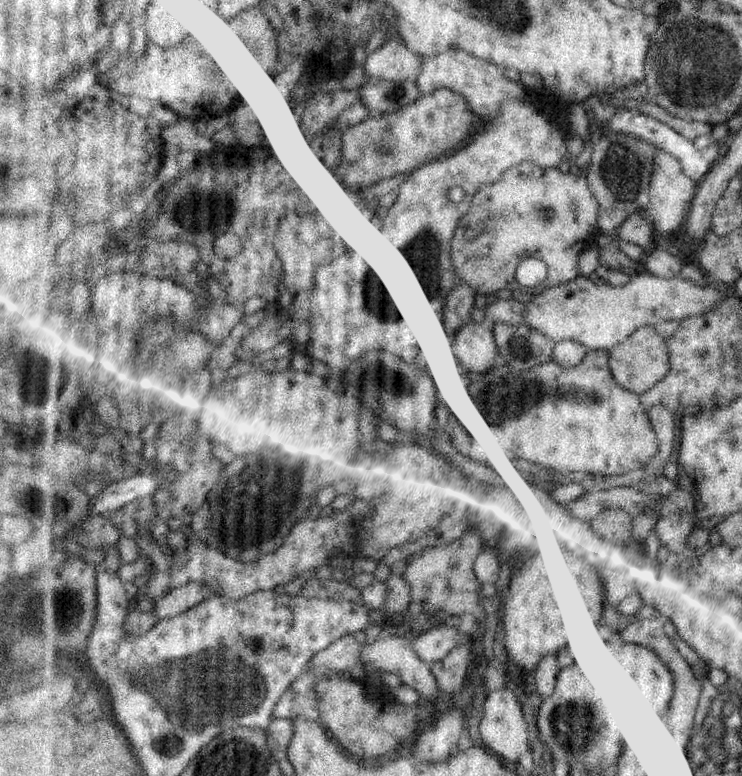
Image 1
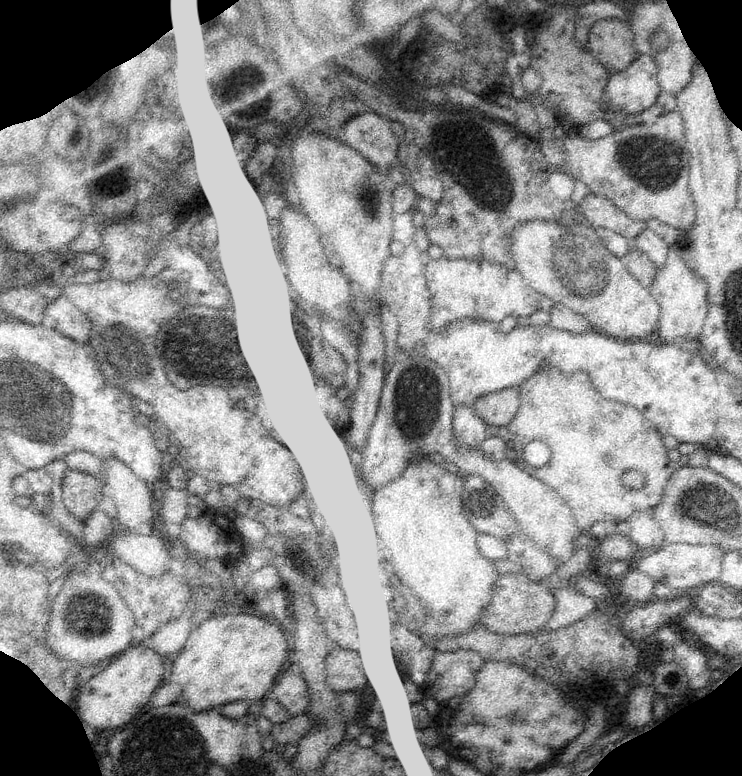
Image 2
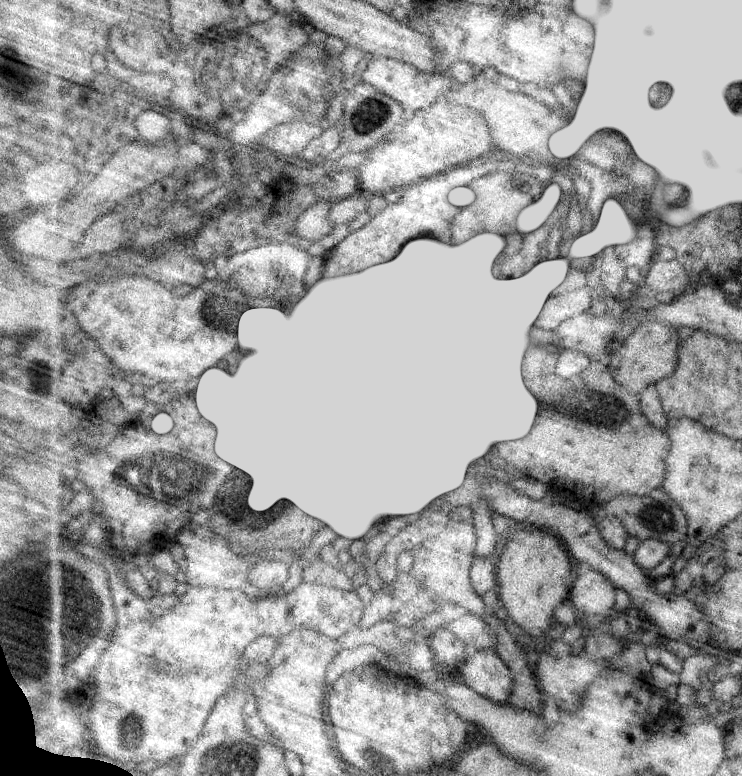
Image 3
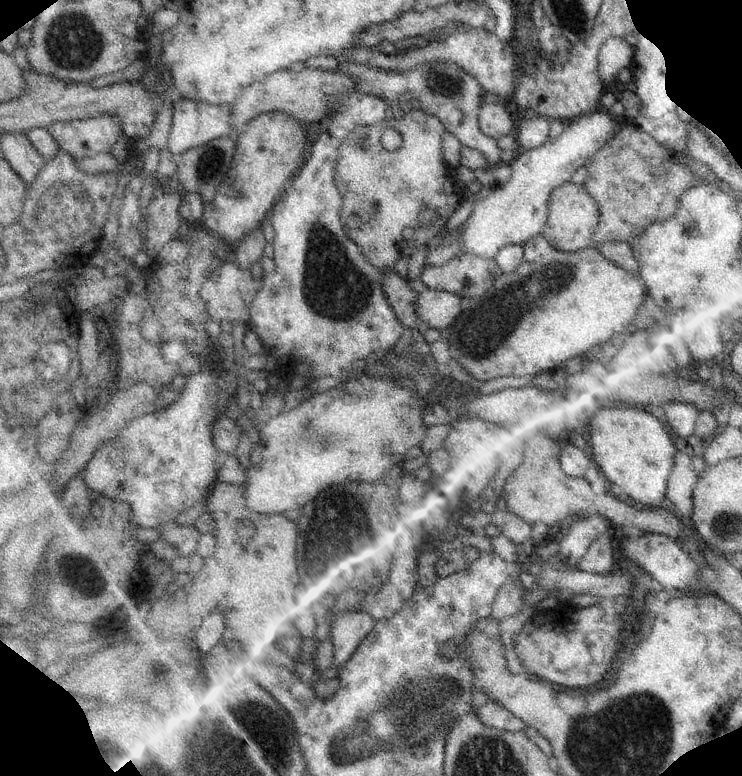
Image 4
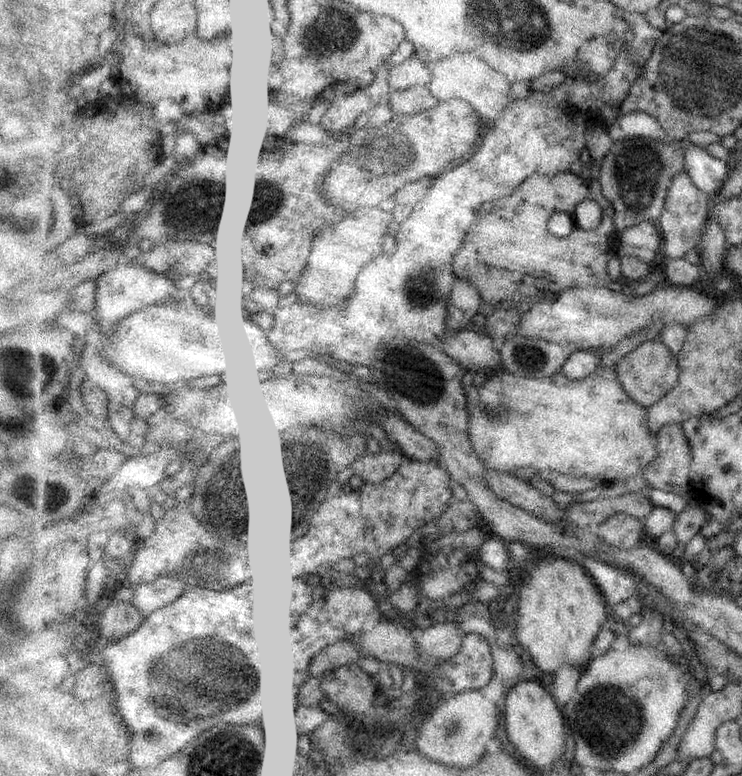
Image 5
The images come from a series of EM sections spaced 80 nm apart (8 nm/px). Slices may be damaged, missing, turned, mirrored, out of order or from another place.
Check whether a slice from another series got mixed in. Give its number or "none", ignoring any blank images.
none

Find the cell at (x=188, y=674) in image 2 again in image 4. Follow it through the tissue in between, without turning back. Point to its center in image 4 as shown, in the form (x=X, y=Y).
(x=633, y=447)

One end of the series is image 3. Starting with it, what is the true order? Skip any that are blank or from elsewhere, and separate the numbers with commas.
3, 4, 1, 5, 2

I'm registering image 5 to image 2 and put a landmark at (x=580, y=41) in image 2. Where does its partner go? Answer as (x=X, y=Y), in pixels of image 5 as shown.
(x=156, y=46)

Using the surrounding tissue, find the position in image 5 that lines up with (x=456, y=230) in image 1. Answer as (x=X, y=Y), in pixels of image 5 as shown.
(x=467, y=241)

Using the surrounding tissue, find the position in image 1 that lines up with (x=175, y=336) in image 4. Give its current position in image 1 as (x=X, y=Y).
(x=233, y=234)

